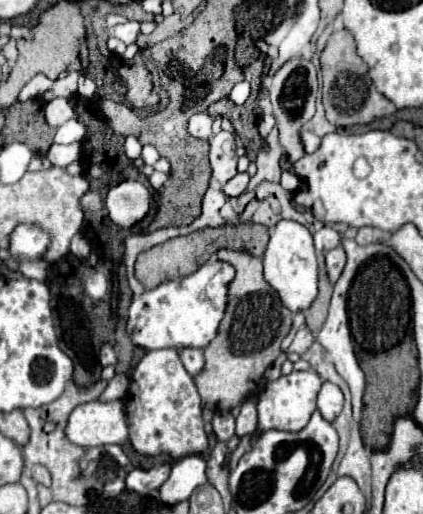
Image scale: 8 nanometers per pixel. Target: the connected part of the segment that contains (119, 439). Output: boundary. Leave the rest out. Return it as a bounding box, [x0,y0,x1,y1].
[65,401,129,449]

